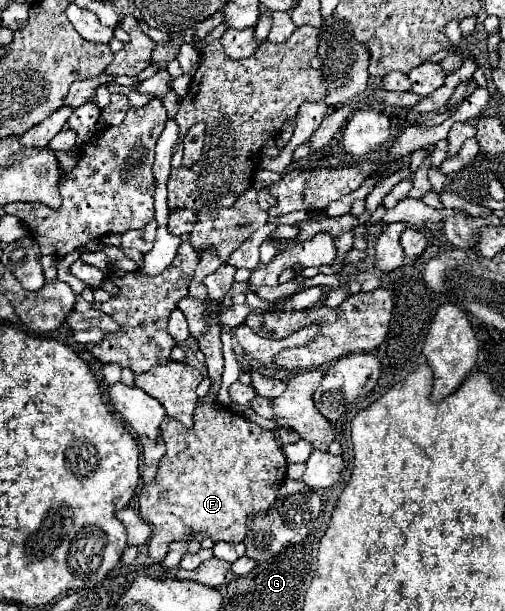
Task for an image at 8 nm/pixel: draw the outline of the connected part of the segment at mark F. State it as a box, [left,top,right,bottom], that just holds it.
[139,401,287,563]

